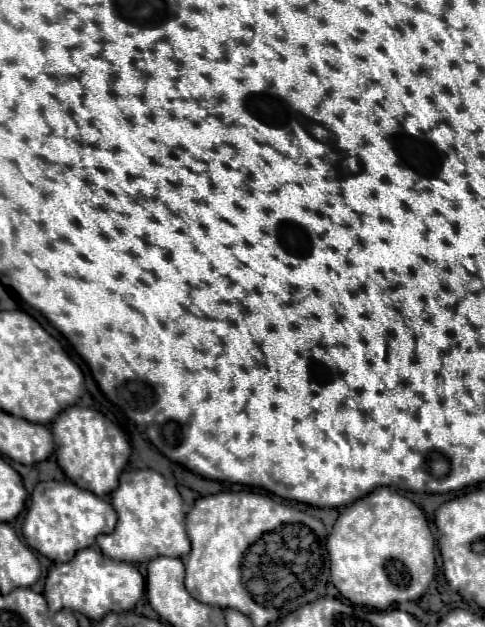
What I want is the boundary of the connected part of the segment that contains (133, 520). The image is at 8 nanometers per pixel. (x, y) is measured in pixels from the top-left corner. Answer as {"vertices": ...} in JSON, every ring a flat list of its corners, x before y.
{"vertices":[[150,469,124,471,120,475,118,489,110,495,110,503,118,513,118,525,114,533,100,535,96,539,106,557,126,563,144,563,160,555,184,557,190,553,190,539,184,529,182,497,160,473]]}

